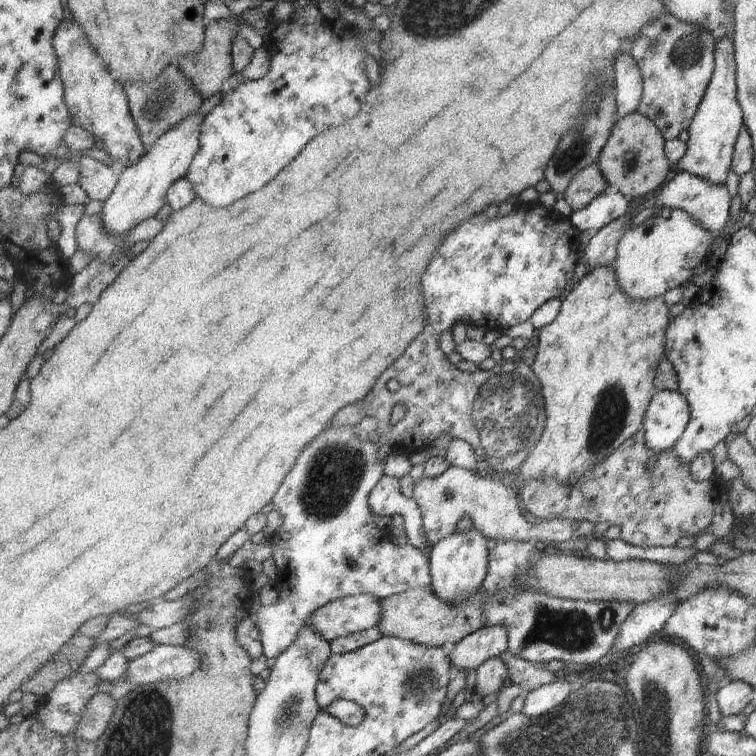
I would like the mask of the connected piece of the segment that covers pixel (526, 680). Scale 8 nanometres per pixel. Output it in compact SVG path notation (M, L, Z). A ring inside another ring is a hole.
M509 652L503 653L500 657L508 666L508 674L511 682L519 684L528 693L538 689L540 686L559 681L555 672L542 669L528 660L509 654Z

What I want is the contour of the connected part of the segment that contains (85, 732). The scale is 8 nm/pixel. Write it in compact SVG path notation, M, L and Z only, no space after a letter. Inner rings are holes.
M98 693L89 701L76 730L79 740L97 742L107 732L114 717L116 700L108 693Z

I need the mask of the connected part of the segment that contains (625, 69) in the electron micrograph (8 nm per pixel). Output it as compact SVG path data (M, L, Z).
M622 53L615 63L617 112L624 117L635 112L642 95L642 78L630 55Z

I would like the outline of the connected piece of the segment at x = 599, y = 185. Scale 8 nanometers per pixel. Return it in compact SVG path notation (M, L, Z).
M595 161L593 165L585 168L573 178L570 188L565 194L565 200L573 212L581 211L587 208L595 198L608 191L609 186Z

